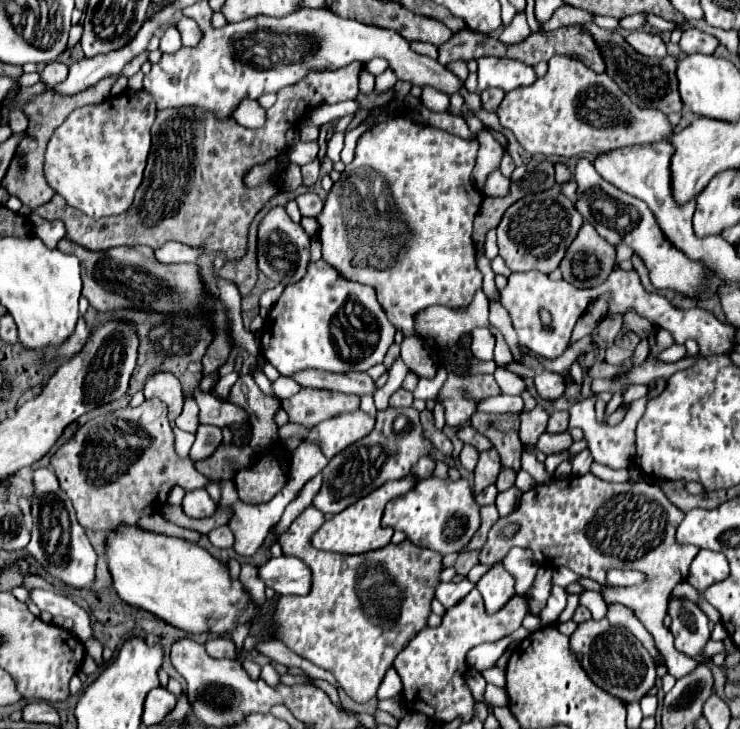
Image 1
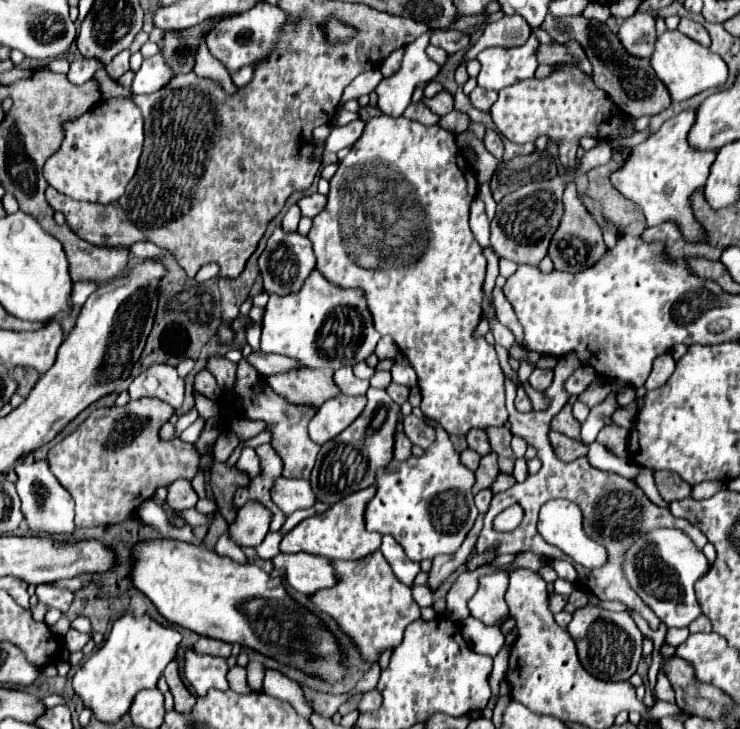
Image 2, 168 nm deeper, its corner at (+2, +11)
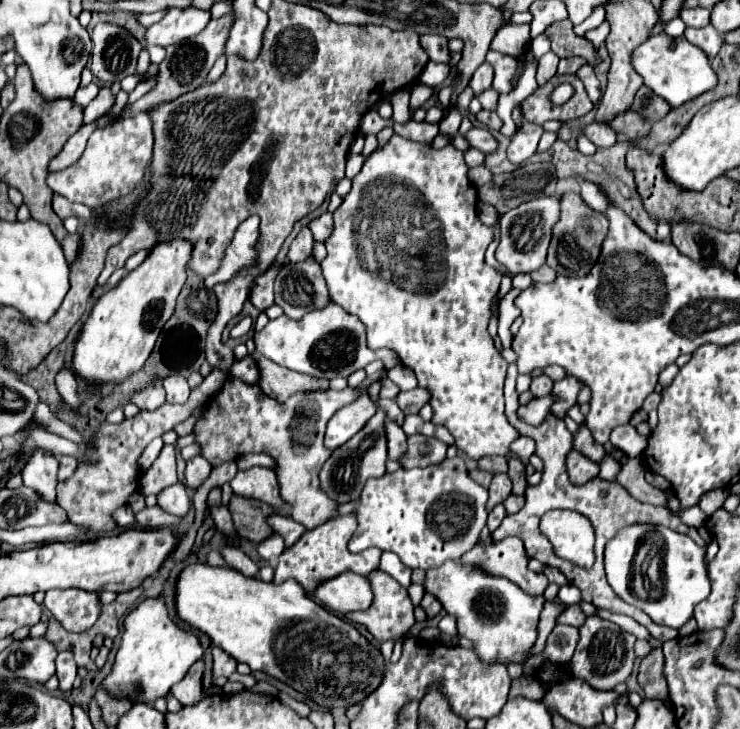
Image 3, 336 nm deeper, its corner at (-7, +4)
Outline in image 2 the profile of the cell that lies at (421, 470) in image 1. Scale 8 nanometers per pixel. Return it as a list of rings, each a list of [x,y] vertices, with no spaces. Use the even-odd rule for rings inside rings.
[[[396,433],[396,461],[406,461],[412,457],[412,441],[404,433]]]

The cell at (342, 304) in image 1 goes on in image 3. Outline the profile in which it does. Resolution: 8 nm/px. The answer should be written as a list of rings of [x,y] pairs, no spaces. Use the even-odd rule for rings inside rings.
[[[331,302],[323,310],[313,310],[305,314],[301,320],[289,320],[285,314],[269,320],[269,324],[255,332],[255,346],[257,350],[273,360],[275,364],[317,376],[317,378],[347,378],[351,372],[365,368],[369,362],[379,360],[379,352],[369,350],[365,344],[365,326],[355,316],[349,316],[341,306]]]

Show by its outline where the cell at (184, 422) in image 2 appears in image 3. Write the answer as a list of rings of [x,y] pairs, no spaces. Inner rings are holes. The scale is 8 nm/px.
[[[163,446],[159,458],[153,462],[149,470],[145,470],[139,478],[139,492],[143,496],[157,494],[161,488],[167,488],[177,482],[177,472],[175,472],[175,448],[173,446]]]

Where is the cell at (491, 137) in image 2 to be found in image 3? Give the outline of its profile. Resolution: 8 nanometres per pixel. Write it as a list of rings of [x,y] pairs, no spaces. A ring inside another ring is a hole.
[[[471,128],[465,136],[463,136],[471,148],[477,148],[485,154],[493,152],[493,148],[497,148],[497,140],[493,138],[493,134],[487,128]]]

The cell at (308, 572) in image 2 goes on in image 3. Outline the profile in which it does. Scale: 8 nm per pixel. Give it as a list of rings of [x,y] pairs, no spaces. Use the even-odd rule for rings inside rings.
[[[343,572],[341,576],[327,580],[315,590],[315,600],[337,614],[349,614],[367,610],[373,602],[371,582],[355,572]]]

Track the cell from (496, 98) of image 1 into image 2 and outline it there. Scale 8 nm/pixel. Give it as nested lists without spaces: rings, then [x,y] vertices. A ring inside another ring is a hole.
[[[476,87],[472,93],[470,93],[470,101],[474,107],[482,109],[482,111],[488,111],[492,107],[492,103],[496,101],[498,93],[496,91],[488,91],[484,87]]]

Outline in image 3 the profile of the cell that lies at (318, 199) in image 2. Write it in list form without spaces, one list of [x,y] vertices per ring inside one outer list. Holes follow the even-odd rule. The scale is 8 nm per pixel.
[[[325,212],[325,214],[319,216],[317,220],[313,220],[313,222],[309,224],[309,228],[311,228],[311,232],[313,232],[313,238],[315,238],[317,242],[323,242],[323,244],[325,244],[325,240],[329,238],[329,234],[331,234],[331,230],[333,230],[333,216],[331,216],[329,212]]]

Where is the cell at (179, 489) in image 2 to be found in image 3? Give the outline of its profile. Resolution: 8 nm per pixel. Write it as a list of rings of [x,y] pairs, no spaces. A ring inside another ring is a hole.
[[[179,482],[173,486],[167,486],[157,494],[157,506],[173,516],[185,516],[191,508],[191,498],[187,488]]]

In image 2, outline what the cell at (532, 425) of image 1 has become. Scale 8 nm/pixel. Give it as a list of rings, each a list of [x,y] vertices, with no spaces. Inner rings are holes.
[[[568,353],[564,357],[558,359],[558,365],[554,367],[554,381],[552,385],[544,391],[544,397],[550,399],[550,405],[548,409],[544,411],[530,411],[530,413],[520,413],[516,411],[514,407],[514,398],[517,387],[512,381],[506,379],[506,409],[510,413],[510,431],[512,435],[518,435],[522,437],[528,445],[536,447],[538,449],[538,457],[542,461],[542,469],[536,473],[536,475],[530,475],[524,483],[514,483],[508,491],[502,491],[498,495],[494,495],[492,503],[490,503],[490,509],[484,517],[484,529],[478,537],[478,543],[476,543],[476,553],[486,553],[488,549],[492,549],[492,543],[494,543],[494,551],[498,555],[502,553],[524,553],[524,551],[532,551],[536,555],[542,555],[546,559],[570,559],[566,553],[562,553],[560,549],[556,549],[554,545],[546,543],[538,529],[536,529],[536,521],[538,521],[538,511],[540,507],[550,501],[550,499],[568,499],[572,503],[576,503],[580,509],[582,509],[582,515],[584,515],[584,531],[590,533],[590,537],[604,545],[608,549],[608,565],[600,567],[600,569],[586,569],[582,565],[576,565],[576,571],[578,571],[578,585],[582,587],[590,587],[590,591],[594,591],[600,599],[604,601],[620,601],[624,603],[630,611],[642,615],[650,629],[656,631],[658,625],[660,625],[660,619],[654,615],[654,611],[638,597],[636,591],[632,591],[630,583],[626,581],[624,577],[624,559],[626,559],[626,551],[630,549],[632,545],[632,539],[642,533],[642,531],[650,531],[650,529],[660,529],[660,527],[676,527],[676,529],[682,529],[682,531],[688,531],[690,539],[696,543],[696,547],[704,547],[708,543],[708,539],[704,537],[704,533],[700,533],[700,529],[696,529],[694,525],[690,525],[690,521],[684,521],[684,519],[676,519],[672,517],[670,509],[664,509],[664,507],[658,507],[656,503],[652,503],[646,493],[636,485],[636,481],[632,479],[626,479],[626,477],[620,477],[616,473],[606,473],[606,471],[598,471],[594,469],[586,457],[578,457],[570,463],[564,463],[560,459],[556,459],[554,451],[552,451],[552,445],[548,441],[548,431],[550,431],[550,421],[552,417],[566,405],[566,401],[570,399],[568,391],[564,389],[564,383],[566,379],[574,373],[574,369],[578,369],[582,365],[582,361],[578,359],[576,353]],[[514,501],[518,505],[522,505],[524,509],[524,519],[520,523],[518,529],[514,529],[512,533],[494,533],[492,531],[492,519],[494,515],[498,515],[502,509],[514,505]]]

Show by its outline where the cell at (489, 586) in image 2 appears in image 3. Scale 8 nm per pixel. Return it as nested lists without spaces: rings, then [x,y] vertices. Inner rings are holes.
[[[447,560],[445,564],[425,572],[423,582],[425,592],[433,594],[443,610],[457,618],[457,632],[473,644],[475,656],[483,664],[523,664],[527,652],[537,640],[539,614],[543,610],[545,598],[525,594],[517,584],[503,576],[491,576],[477,566],[467,566],[457,560]]]

